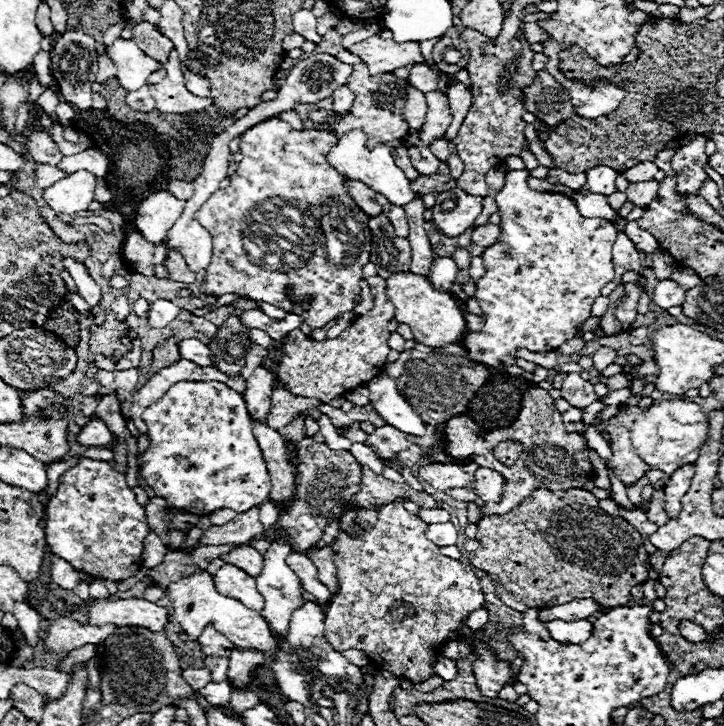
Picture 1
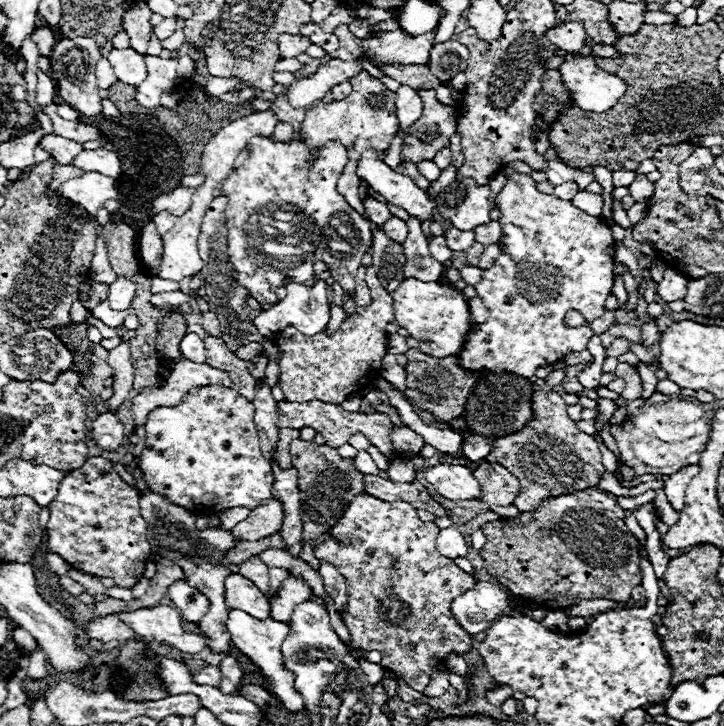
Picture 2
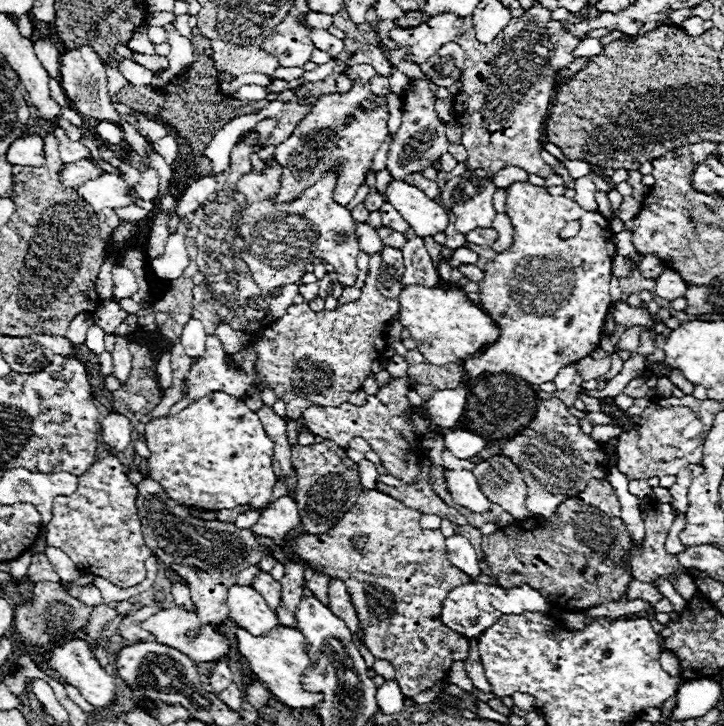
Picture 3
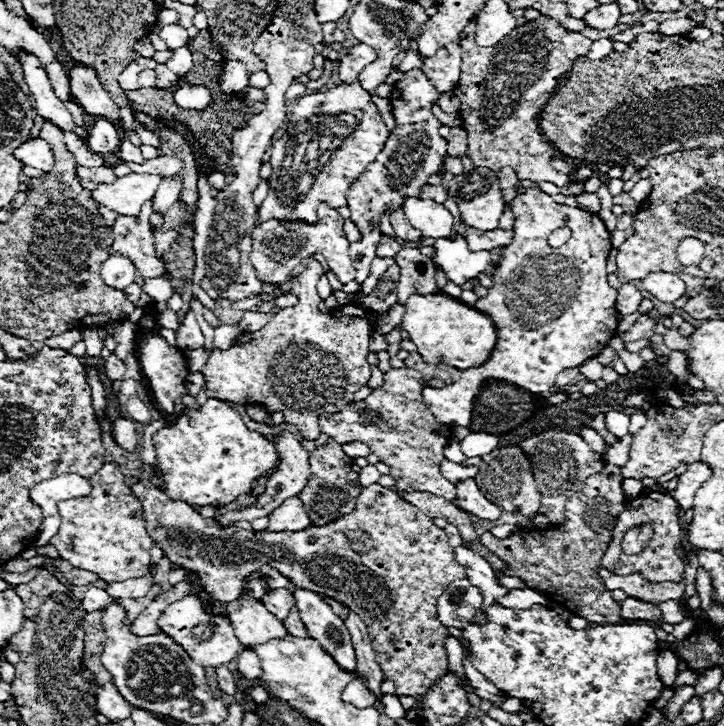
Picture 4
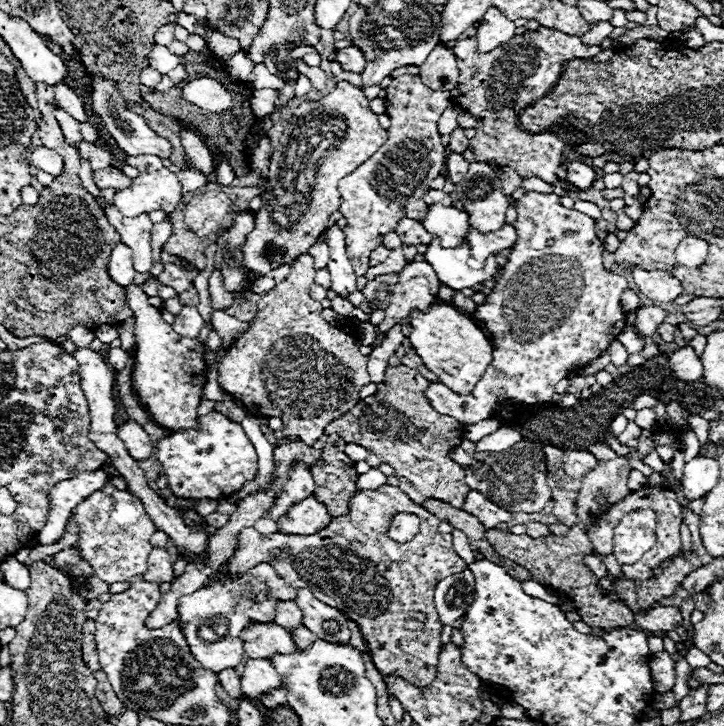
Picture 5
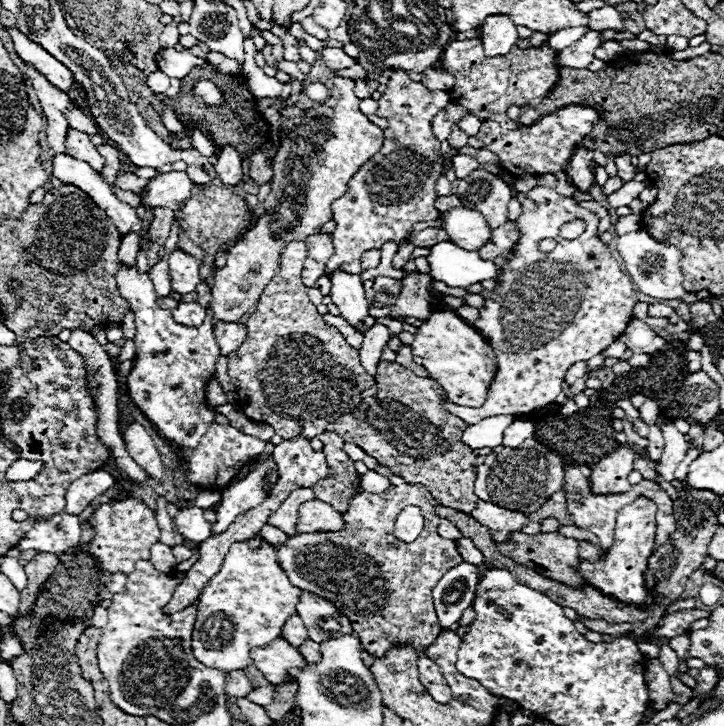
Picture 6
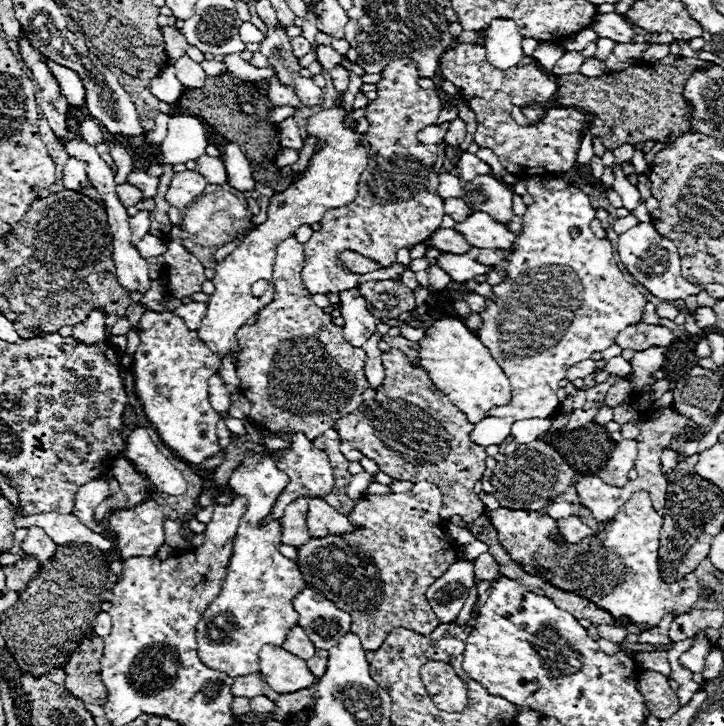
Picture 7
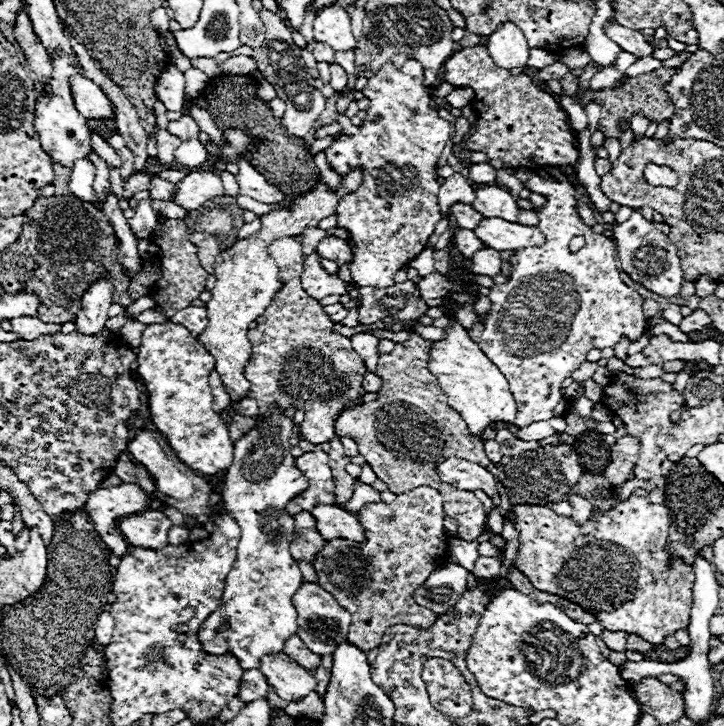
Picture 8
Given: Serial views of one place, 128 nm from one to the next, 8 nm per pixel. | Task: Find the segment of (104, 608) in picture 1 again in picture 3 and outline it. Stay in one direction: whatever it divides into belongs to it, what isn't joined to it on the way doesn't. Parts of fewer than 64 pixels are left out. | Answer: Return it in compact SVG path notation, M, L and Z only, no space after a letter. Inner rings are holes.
M182 606L160 610L158 614L146 618L146 622L142 622L142 626L144 626L144 630L150 630L150 634L154 634L154 638L158 642L162 642L164 646L174 646L176 650L182 650L182 654L186 654L194 662L216 662L230 648L228 638L224 638L210 626L202 626L198 616L184 610Z

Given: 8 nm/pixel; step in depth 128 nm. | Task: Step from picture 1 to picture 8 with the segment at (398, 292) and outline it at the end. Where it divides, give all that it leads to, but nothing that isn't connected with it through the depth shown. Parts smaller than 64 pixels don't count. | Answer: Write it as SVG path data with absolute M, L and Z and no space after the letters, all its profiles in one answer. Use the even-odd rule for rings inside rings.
M458 322L444 328L446 336L438 342L432 342L428 370L438 378L442 392L448 398L448 404L462 416L462 420L470 426L472 434L482 434L486 424L504 420L514 422L516 418L516 402L510 392L508 380L504 374L486 358L480 346L468 336L468 330Z

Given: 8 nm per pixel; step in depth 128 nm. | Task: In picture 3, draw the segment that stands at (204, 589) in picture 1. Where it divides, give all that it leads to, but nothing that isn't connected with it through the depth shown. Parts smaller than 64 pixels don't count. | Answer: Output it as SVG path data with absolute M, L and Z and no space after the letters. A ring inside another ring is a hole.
M182 582L172 584L172 598L174 598L176 606L184 606L186 610L196 612L196 606L194 606L194 602L192 602L192 598L190 598L190 590L188 590L186 584L182 584ZM276 626L264 636L252 636L248 630L236 628L236 640L240 654L248 660L252 672L260 678L260 682L280 700L286 702L286 706L298 706L298 708L316 708L316 704L322 700L320 694L312 694L302 690L300 676L304 668L310 664L308 654L304 650L304 636L296 628Z

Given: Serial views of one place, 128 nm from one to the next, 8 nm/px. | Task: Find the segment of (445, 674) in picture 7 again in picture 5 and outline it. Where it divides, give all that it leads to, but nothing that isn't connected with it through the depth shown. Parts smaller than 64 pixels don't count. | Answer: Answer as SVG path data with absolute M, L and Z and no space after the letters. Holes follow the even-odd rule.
M384 484L378 490L360 490L352 498L350 504L352 504L352 508L346 516L334 518L320 532L308 534L308 536L282 534L282 532L274 532L274 534L266 536L266 534L256 532L254 528L242 530L238 536L238 548L228 558L228 562L220 568L218 576L230 574L232 578L238 578L240 574L244 574L248 568L256 566L258 562L270 562L278 570L278 576L288 586L294 586L294 588L306 586L306 588L314 590L314 596L320 602L326 602L328 606L342 610L342 614L346 614L350 620L354 620L360 626L366 644L370 646L374 666L384 676L396 674L418 688L430 686L436 678L438 656L440 656L440 648L442 648L442 644L440 644L442 624L440 624L438 612L434 608L432 592L434 592L434 586L442 578L462 572L466 568L466 564L454 552L452 536L438 532L440 520L436 520L436 516L430 514L428 510L424 510L420 504L414 504L400 488ZM400 512L416 514L420 518L418 534L414 536L414 540L410 540L406 544L400 544L388 536L392 518Z

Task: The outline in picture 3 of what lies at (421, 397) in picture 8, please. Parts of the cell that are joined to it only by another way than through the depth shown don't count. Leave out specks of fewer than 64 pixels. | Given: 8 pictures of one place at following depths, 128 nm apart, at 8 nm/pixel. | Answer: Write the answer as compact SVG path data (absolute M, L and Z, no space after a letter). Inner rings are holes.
M392 378L386 390L380 390L378 396L384 396L384 404L376 396L368 396L368 402L364 406L354 406L354 404L342 404L338 408L324 408L324 406L310 406L302 412L302 420L294 420L298 426L298 432L312 432L316 436L322 436L324 440L332 440L338 446L346 448L350 438L362 436L368 440L372 450L380 456L384 468L388 474L400 478L404 484L412 484L416 476L420 474L418 460L422 458L422 440L424 436L418 434L406 416L404 410L412 408L412 404L406 398L406 392L410 388L408 378Z

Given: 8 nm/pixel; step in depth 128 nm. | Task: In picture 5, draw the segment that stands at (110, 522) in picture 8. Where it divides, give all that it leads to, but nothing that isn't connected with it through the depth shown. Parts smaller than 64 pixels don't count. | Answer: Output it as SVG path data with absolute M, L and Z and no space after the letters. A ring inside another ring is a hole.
M82 472L70 480L62 480L54 484L50 490L50 514L46 526L38 532L36 540L42 546L54 544L64 534L64 526L70 520L72 508L88 498L92 492L100 490L106 484L106 472Z

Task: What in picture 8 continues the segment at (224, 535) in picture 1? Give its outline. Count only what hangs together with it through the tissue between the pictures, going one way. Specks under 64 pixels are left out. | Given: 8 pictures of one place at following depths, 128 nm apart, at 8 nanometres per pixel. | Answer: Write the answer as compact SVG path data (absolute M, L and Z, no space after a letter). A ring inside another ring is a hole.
M316 504L312 508L312 516L316 518L316 530L324 540L332 538L346 538L346 540L364 540L364 530L358 518L338 506Z

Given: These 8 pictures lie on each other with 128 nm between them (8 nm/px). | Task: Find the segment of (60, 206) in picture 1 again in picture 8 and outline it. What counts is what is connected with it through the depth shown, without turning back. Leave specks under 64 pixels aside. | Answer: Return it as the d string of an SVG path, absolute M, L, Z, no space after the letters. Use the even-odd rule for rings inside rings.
M190 172L178 184L174 202L186 210L200 210L208 200L224 196L222 182L212 172Z

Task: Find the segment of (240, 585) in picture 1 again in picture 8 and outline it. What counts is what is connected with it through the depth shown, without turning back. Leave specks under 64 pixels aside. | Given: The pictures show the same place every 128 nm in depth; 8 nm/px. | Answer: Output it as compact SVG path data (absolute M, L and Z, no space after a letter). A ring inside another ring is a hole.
M284 652L262 658L260 672L266 676L272 690L288 702L302 700L316 688L316 678Z

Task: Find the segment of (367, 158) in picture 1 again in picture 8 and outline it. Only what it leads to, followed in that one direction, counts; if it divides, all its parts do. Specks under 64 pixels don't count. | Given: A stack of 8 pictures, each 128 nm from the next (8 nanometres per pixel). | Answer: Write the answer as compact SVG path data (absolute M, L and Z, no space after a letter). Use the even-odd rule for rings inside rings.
M482 218L474 228L474 234L492 250L516 250L528 246L542 246L544 236L536 226L522 226L518 222L506 222L502 218Z

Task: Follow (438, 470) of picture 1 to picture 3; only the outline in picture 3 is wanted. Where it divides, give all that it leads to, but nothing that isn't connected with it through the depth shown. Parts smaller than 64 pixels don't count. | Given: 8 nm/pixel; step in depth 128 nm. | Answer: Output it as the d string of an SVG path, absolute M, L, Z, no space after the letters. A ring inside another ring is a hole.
M444 470L444 476L446 488L456 504L472 512L486 512L490 508L490 500L482 494L472 470Z

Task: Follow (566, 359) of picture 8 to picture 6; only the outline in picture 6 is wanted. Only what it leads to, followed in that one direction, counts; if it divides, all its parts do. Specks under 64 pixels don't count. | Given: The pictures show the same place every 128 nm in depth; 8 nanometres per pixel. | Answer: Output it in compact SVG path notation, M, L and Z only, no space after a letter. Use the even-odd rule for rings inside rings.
M536 186L526 194L526 200L522 202L522 214L518 216L516 224L520 230L520 240L510 252L508 262L502 266L502 272L496 278L494 292L490 294L490 298L486 298L484 308L480 308L480 318L472 322L472 326L478 328L480 334L490 342L498 362L496 376L486 394L486 402L480 408L458 406L450 400L444 402L444 408L450 410L450 414L462 418L466 424L478 424L484 418L500 414L528 414L552 404L562 392L560 384L564 382L566 370L576 362L590 360L592 356L608 348L614 340L618 340L618 336L632 320L632 308L638 302L632 278L622 272L620 264L612 258L608 246L602 244L596 234L598 216L580 208L574 198L564 198L552 188ZM574 218L586 222L584 234L576 240L560 238L560 226ZM544 238L554 238L558 242L552 252L538 250L538 242Z

